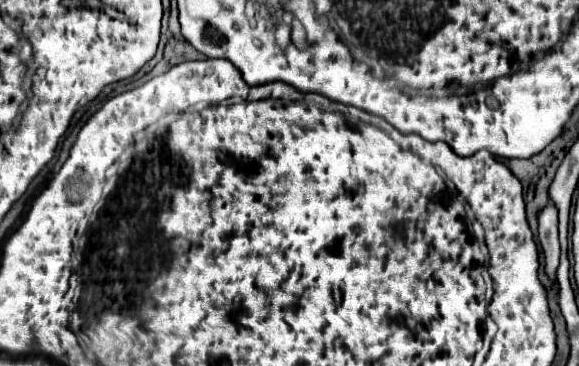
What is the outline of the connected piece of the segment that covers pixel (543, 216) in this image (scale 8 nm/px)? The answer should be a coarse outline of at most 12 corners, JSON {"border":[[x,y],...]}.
{"border":[[549,200],[539,214],[539,242],[547,274],[559,264],[557,208]]}

